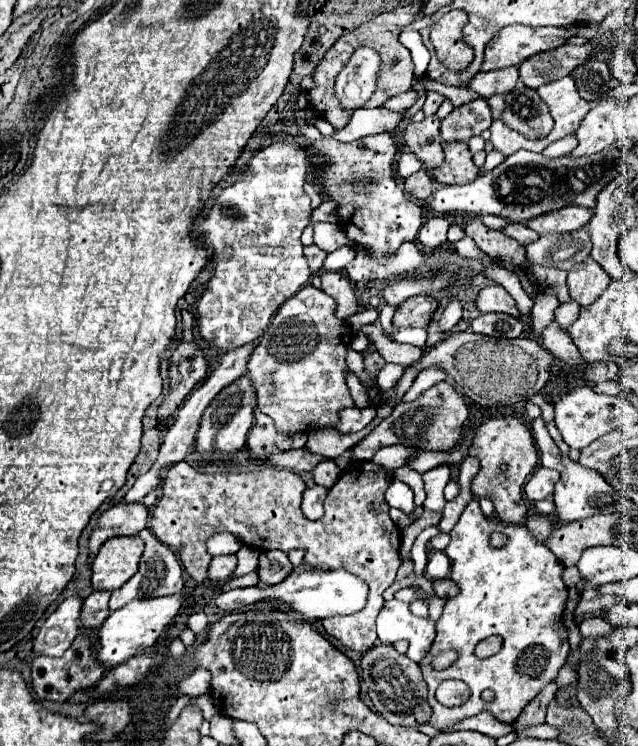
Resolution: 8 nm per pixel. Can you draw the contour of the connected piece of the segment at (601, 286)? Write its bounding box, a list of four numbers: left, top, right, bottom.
[568,258,610,306]

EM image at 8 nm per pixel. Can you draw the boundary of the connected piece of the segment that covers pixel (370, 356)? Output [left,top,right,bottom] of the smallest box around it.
[364,352,384,380]

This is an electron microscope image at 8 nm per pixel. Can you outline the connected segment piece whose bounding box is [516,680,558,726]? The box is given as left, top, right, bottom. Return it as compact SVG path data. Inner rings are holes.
M556 680L548 682L548 684L540 690L540 694L524 708L524 712L520 714L520 718L516 720L516 724L520 724L520 726L542 724L542 722L544 722L544 716L546 716L546 708L548 708L548 704L554 700L556 690L558 690Z

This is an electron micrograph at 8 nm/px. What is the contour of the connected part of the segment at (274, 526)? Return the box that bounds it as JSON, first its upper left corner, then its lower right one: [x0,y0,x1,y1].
[150,462,400,652]

